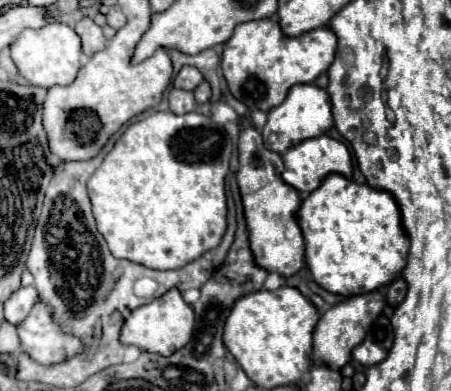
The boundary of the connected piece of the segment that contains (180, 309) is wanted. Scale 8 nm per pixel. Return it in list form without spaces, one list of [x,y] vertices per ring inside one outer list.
[[[169,289],[165,295],[161,295],[159,299],[153,299],[151,303],[147,303],[143,307],[137,307],[127,317],[123,331],[121,331],[121,343],[135,345],[143,351],[169,357],[191,339],[193,325],[195,325],[193,307],[189,303],[185,303],[185,299],[181,297],[181,293],[177,289]]]

